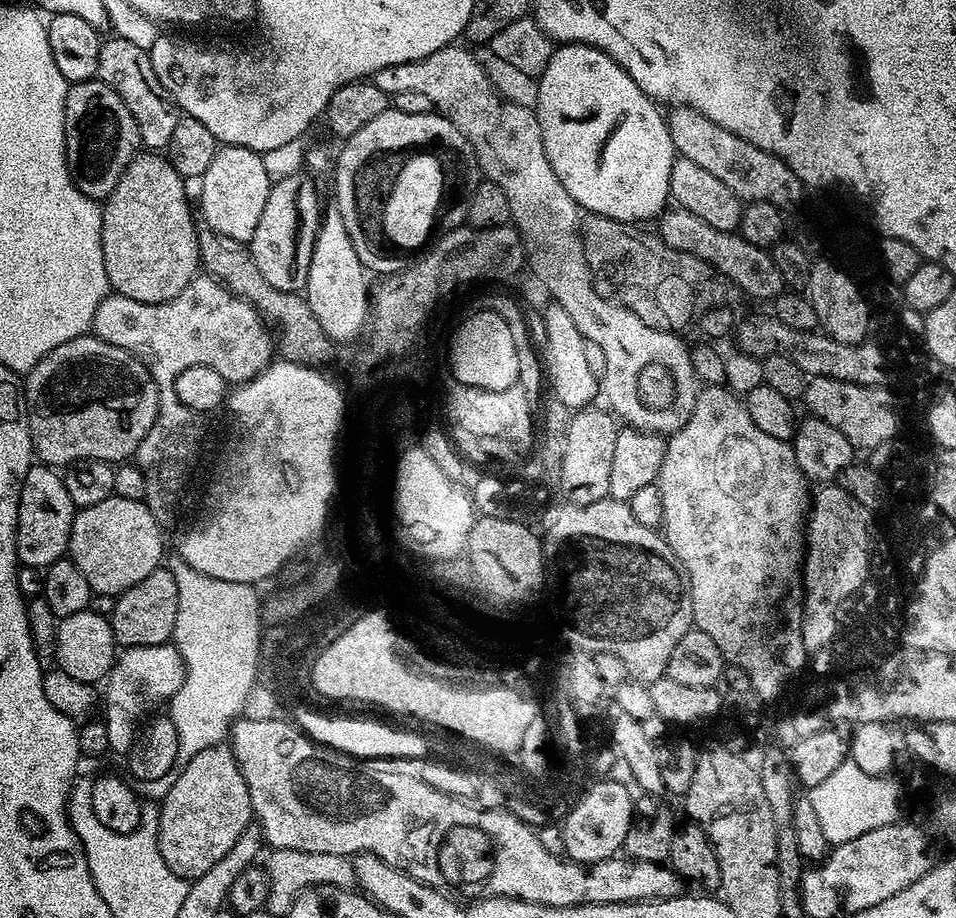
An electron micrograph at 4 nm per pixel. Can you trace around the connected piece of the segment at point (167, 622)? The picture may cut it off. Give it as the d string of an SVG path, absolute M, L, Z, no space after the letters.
M159 566L144 580L119 594L113 601L115 604L108 616L117 645L125 648L167 643L176 624L177 596L177 582L174 581L171 569L166 566Z

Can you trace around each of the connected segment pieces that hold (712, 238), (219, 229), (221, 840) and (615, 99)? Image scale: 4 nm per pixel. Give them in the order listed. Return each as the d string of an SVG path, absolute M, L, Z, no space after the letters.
M676 206L665 211L659 217L659 239L669 248L676 248L679 252L688 252L692 256L702 258L713 268L727 276L741 293L749 292L752 296L761 296L762 299L771 301L781 295L786 281L775 259L768 257L769 253L763 248L746 242L744 237L735 231L723 232L690 214L686 209Z
M224 146L219 149L214 158L214 162L210 162L210 166L206 170L206 174L199 177L198 184L200 184L200 208L198 204L198 212L204 215L204 220L209 224L211 231L217 236L225 236L226 238L234 238L241 242L251 241L254 234L254 226L258 226L258 218L262 218L262 206L266 206L266 198L268 197L268 189L270 187L270 177L266 174L266 166L264 165L264 158L261 153L251 152L248 148L237 148L235 146Z
M224 742L202 750L202 754L194 754L176 772L174 786L159 801L158 808L160 817L154 823L154 831L162 862L189 882L206 874L216 862L222 862L254 820L248 787L232 757L231 747Z
M561 43L538 78L534 111L542 130L546 158L554 174L558 174L558 182L566 186L566 194L570 194L585 213L617 222L655 221L669 207L670 170L678 153L670 138L665 113L655 100L645 95L638 82L600 48Z

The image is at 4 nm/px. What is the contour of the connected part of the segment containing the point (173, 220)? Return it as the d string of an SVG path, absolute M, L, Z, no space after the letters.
M148 150L143 154L133 156L132 161L124 167L124 172L116 179L116 185L109 192L107 200L103 201L102 211L104 221L102 222L102 262L104 263L104 278L109 289L115 295L125 296L126 298L134 298L134 302L142 302L143 304L157 304L164 302L178 295L182 291L192 277L197 275L198 269L201 267L200 262L200 236L196 232L196 224L192 221L192 212L194 216L194 208L188 205L188 196L184 193L185 177L178 174L178 170L174 170L172 163L163 155L157 154L155 151Z

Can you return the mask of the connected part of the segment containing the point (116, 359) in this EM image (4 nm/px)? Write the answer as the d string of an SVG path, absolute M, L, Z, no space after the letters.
M85 334L74 338L70 342L62 342L50 354L41 358L33 368L23 377L22 391L24 394L24 407L28 409L28 429L32 435L32 446L37 457L40 456L45 465L67 466L76 460L104 460L107 464L115 465L116 460L124 460L135 453L137 445L150 430L150 426L156 421L156 415L160 413L160 392L156 389L156 383L152 381L152 375L144 369L144 363L137 360L126 350L118 346L110 346L110 342L99 340L95 334Z

